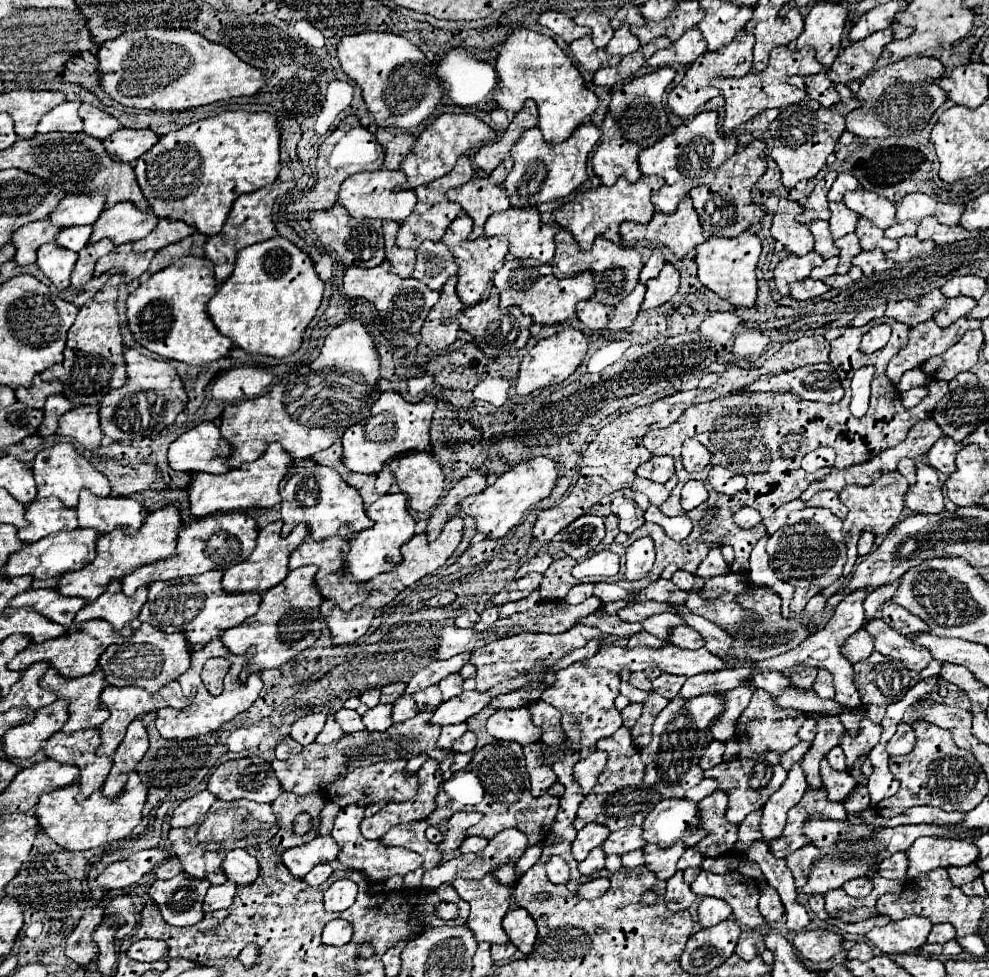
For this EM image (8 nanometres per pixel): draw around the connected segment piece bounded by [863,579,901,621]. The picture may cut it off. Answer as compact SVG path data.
M901 579L895 581L895 583L887 583L887 585L883 585L883 587L877 587L877 589L875 589L867 599L865 599L863 605L865 605L867 621L871 621L871 619L875 617L875 611L877 611L885 601L889 601L889 599L895 595L899 583L901 583Z

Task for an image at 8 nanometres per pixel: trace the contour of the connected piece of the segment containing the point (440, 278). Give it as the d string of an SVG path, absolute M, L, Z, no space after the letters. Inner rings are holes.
M425 241L417 249L417 261L413 269L413 277L423 281L429 289L441 291L445 281L457 275L457 263L447 245L441 241Z

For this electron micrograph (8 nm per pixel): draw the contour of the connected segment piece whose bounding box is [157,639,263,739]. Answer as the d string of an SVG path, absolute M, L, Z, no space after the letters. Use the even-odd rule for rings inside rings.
M213 639L213 641L207 643L205 647L193 651L193 653L191 653L191 667L189 667L189 671L187 671L187 677L195 677L193 683L195 683L195 687L197 687L197 695L193 697L191 705L185 707L185 709L161 709L161 711L159 711L159 717L157 717L157 731L161 733L161 737L165 737L165 739L191 739L191 737L197 737L197 735L213 733L213 731L219 729L223 723L231 721L235 715L247 711L247 709L255 703L255 699L259 697L259 691L261 691L263 683L261 683L259 673L251 673L245 683L239 681L239 671L241 671L241 667L243 667L243 661L245 661L243 657L237 657L237 655L227 653L227 649L223 647L221 639ZM203 651L205 651L205 655L209 655L207 651L223 651L223 655L233 661L233 665L231 665L231 669L229 669L229 673L227 673L227 677L225 677L225 689L223 689L223 693L217 695L217 697L209 695L209 691L205 689L205 685L201 683L201 679L199 679L199 675L197 675L197 671L203 667L203 665L201 665L203 659L199 657Z

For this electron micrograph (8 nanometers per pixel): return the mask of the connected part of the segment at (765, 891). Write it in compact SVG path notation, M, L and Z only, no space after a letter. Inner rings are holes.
M761 885L761 897L759 897L759 911L767 921L779 921L783 917L783 903L777 895L777 891L769 885Z

